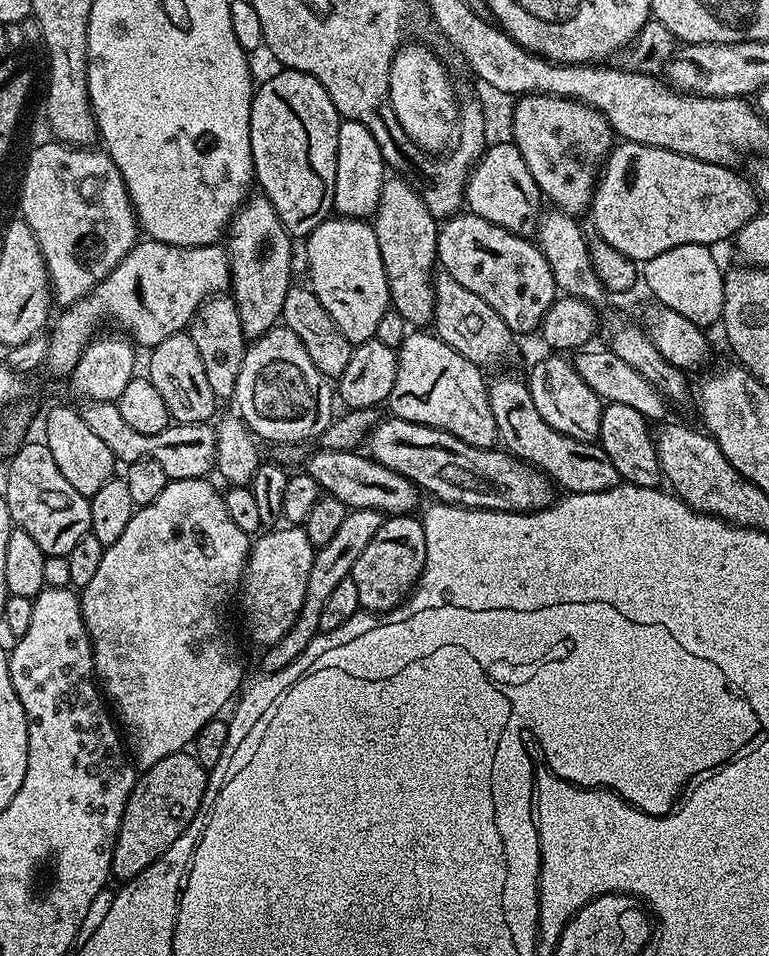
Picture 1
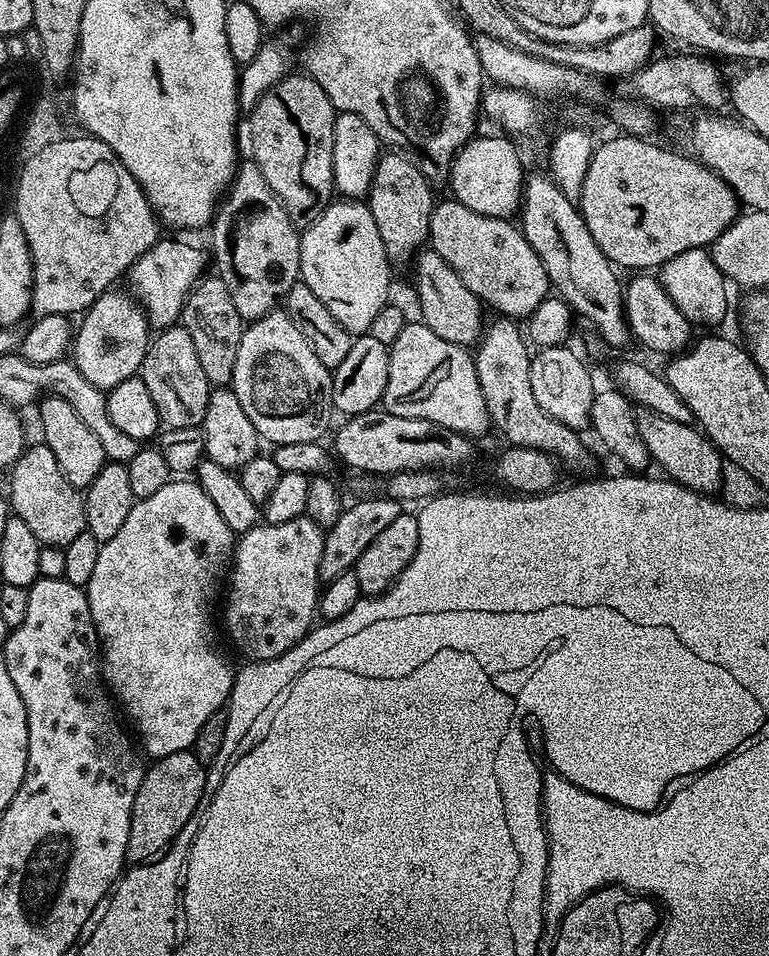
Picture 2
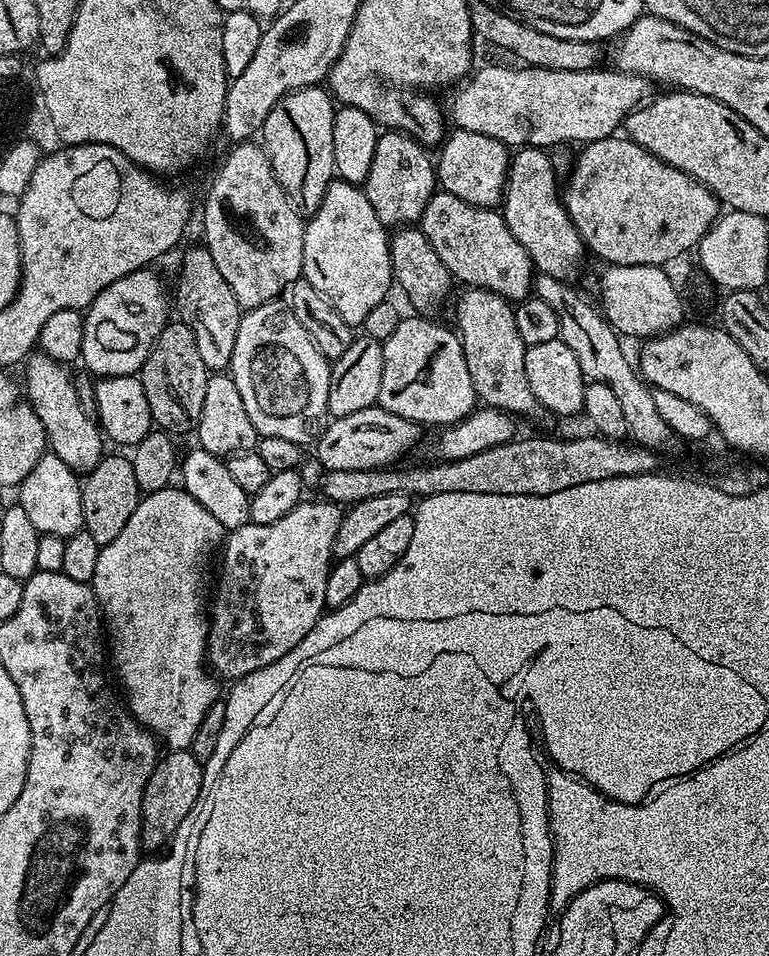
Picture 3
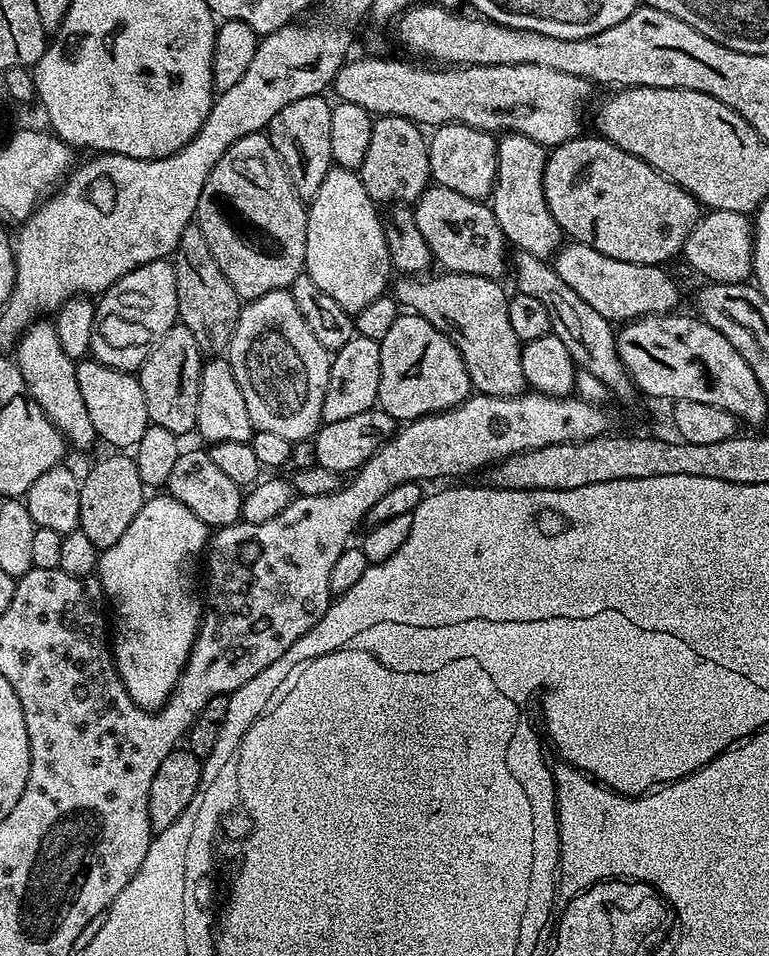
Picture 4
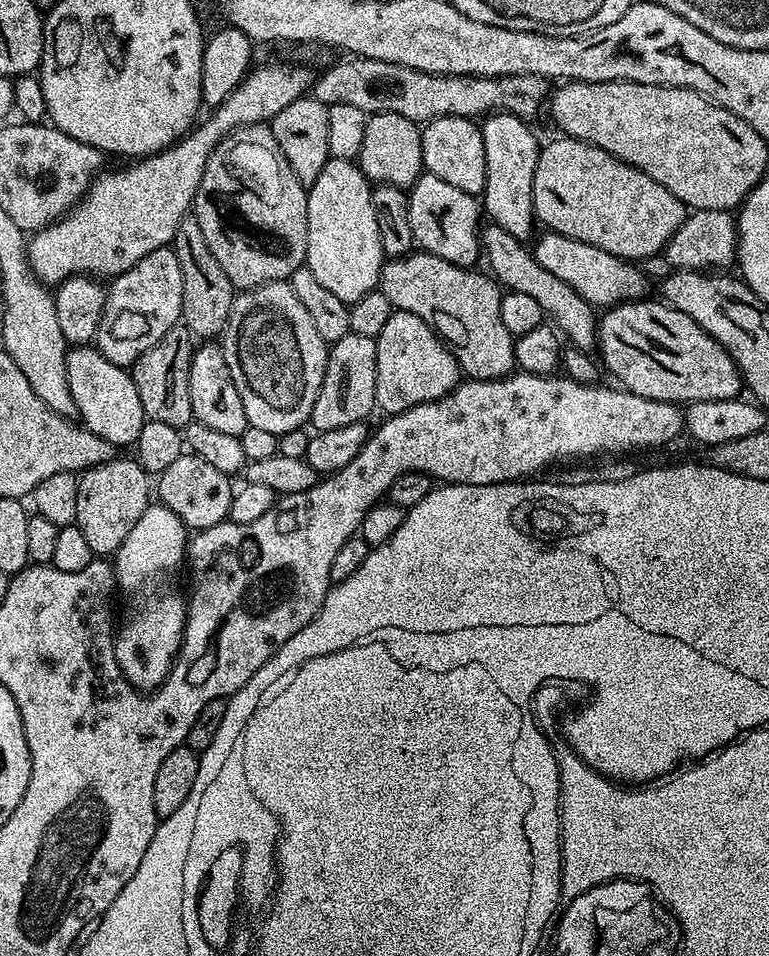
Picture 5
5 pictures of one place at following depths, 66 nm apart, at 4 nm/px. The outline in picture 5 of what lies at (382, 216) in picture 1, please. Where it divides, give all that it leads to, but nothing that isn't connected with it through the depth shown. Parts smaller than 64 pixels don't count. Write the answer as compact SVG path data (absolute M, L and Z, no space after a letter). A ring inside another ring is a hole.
M371 113L366 122L366 134L362 134L362 150L358 157L359 166L365 178L373 185L389 184L395 188L411 189L416 179L424 172L421 131L421 125L410 118L402 118L402 114Z

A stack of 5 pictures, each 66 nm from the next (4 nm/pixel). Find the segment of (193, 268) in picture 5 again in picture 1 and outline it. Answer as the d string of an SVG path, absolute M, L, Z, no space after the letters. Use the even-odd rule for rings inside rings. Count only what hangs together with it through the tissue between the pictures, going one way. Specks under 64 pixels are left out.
M221 294L203 300L193 314L187 326L187 334L194 338L194 346L198 346L198 354L202 358L202 366L206 369L206 378L218 398L235 397L238 386L238 370L242 370L242 358L246 341L242 334L242 318L238 318L238 306L231 295Z

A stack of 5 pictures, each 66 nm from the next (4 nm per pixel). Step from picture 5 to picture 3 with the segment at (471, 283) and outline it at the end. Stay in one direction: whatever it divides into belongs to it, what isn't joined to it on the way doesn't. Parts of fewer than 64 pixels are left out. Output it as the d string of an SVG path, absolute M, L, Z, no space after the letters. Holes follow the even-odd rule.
M465 287L463 291L460 297L455 297L454 328L466 354L466 370L470 370L470 382L474 382L477 401L509 412L513 418L537 415L538 423L546 423L550 419L549 413L541 409L526 378L526 346L522 342L522 334L518 334L515 307L485 288Z

